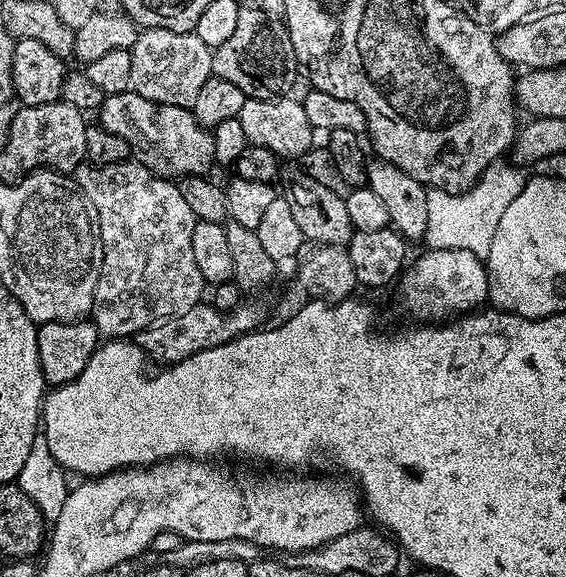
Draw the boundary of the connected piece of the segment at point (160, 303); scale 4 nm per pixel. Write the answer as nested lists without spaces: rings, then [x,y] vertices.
[[[136,159],[107,165],[83,163],[76,170],[76,180],[88,199],[92,199],[92,207],[100,219],[102,270],[89,316],[103,338],[133,338],[155,324],[156,319],[175,317],[203,300],[204,282],[200,267],[196,267],[196,258],[192,256],[192,231],[196,218],[173,180],[156,176]]]

